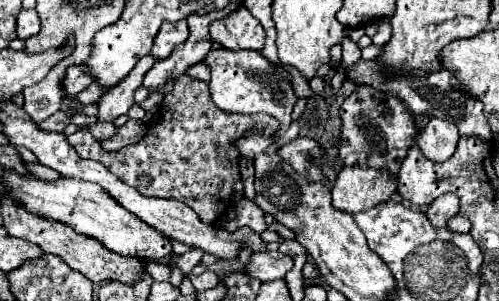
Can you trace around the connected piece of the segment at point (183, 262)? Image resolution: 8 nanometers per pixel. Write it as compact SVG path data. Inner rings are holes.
M191 249L189 253L183 253L183 255L171 255L169 267L177 267L183 275L189 275L191 269L201 261L201 257L203 257L201 249Z

